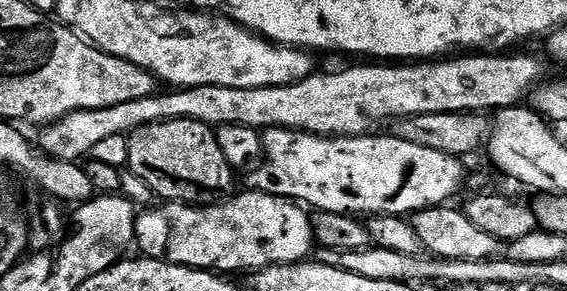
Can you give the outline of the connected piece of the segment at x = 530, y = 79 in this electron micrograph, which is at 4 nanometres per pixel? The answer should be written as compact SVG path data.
M462 53L457 57L442 57L437 61L410 61L405 65L370 65L374 67L346 67L343 71L330 71L327 75L315 73L307 77L304 81L293 83L292 85L280 85L279 87L261 87L260 89L232 89L231 87L217 87L216 85L204 85L203 87L188 87L185 89L174 89L171 95L161 95L155 93L144 97L140 101L124 101L124 105L112 105L108 109L88 109L87 111L77 111L71 115L66 115L62 119L57 119L55 123L47 123L41 128L42 140L40 146L47 155L53 159L59 159L65 163L78 163L89 156L90 150L100 141L108 137L117 135L129 136L130 132L137 127L143 127L149 123L159 123L165 119L195 119L201 123L208 123L217 129L220 127L253 127L255 129L265 129L267 127L283 127L289 131L306 131L310 135L328 135L337 137L339 135L369 135L377 132L378 127L389 124L395 119L403 119L409 115L423 115L424 113L497 113L504 107L517 107L529 96L530 92L547 78L546 67L534 55L486 55L490 53Z

